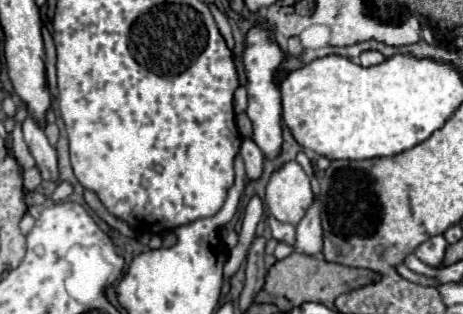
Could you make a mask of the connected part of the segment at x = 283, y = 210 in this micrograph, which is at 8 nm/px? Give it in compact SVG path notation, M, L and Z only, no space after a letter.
M288 162L272 174L266 186L266 204L278 222L296 226L312 202L310 180L298 162Z

